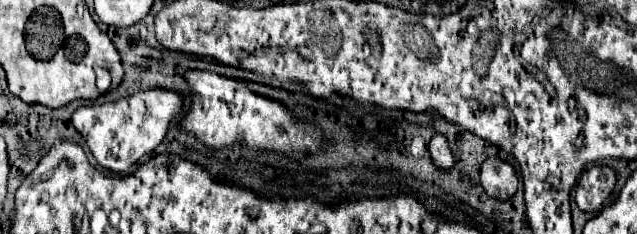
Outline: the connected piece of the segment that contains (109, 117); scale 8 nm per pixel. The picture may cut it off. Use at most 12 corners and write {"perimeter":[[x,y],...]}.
{"perimeter":[[175,90],[77,108],[101,166],[127,172],[181,112]]}

